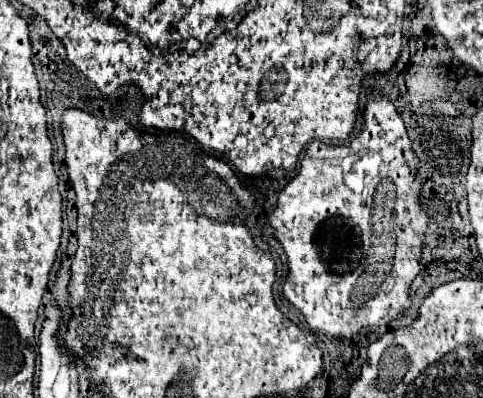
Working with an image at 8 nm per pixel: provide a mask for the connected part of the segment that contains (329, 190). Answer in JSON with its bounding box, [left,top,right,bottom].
[266,93,428,339]

